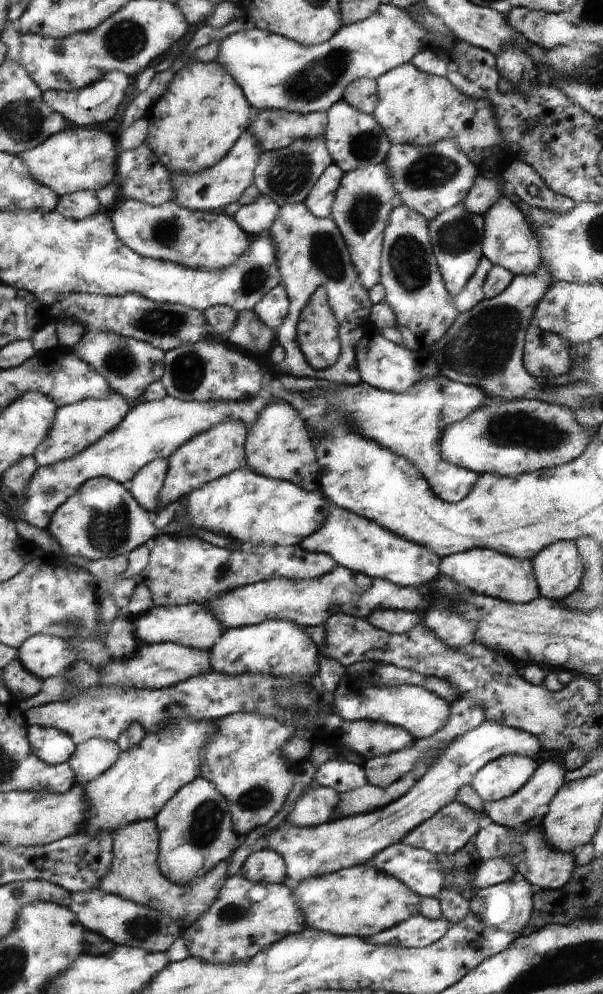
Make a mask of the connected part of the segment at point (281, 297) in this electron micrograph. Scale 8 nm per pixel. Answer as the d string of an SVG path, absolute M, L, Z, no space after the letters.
M284 286L272 288L263 301L254 309L260 321L274 332L283 325L290 314L290 298Z

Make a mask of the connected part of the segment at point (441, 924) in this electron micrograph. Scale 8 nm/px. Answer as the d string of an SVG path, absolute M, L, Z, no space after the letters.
M417 914L396 927L366 940L377 945L399 945L407 948L429 947L439 939L443 939L449 930L450 924L443 917L428 919Z

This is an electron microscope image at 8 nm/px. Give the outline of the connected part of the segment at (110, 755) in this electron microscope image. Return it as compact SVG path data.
M91 739L78 745L69 761L75 770L76 781L88 787L119 763L121 752L118 741L107 739Z

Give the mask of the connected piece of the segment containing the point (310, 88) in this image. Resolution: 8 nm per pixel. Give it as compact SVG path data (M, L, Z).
M381 4L377 11L371 13L365 20L350 25L344 25L335 33L335 36L332 36L332 39L316 45L304 45L299 41L291 40L287 37L276 35L275 33L270 33L258 28L254 28L254 30L250 31L242 31L223 41L219 62L223 63L228 70L234 74L236 80L240 82L240 88L242 88L244 90L244 94L246 94L247 101L250 101L252 107L255 107L257 110L283 109L284 111L296 112L298 114L320 112L327 113L336 104L336 102L339 102L342 99L346 89L357 79L371 79L377 81L380 76L387 75L387 73L392 71L395 67L400 67L401 65L411 63L412 58L414 58L416 54L419 54L420 50L439 51L437 50L438 44L439 41L437 40L437 36L430 29L428 29L426 25L424 25L424 22L421 19L419 20L418 17L413 17L406 9L400 9L391 5Z

